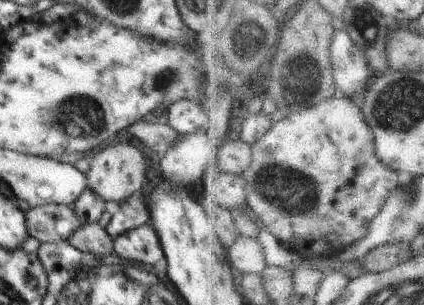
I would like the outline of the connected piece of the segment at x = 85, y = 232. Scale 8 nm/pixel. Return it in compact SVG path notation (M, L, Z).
M99 223L83 224L68 242L81 252L94 254L98 258L109 255L114 250L113 239Z

